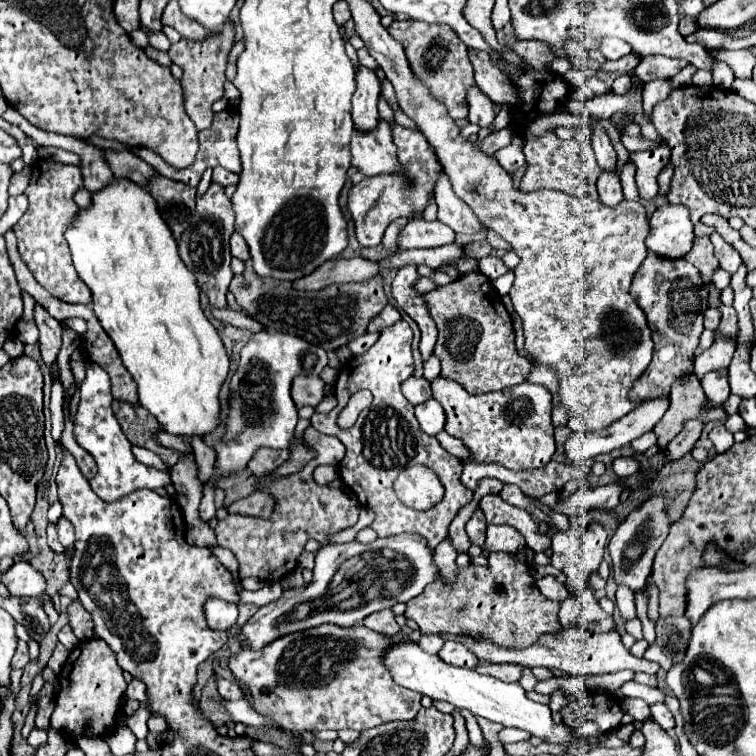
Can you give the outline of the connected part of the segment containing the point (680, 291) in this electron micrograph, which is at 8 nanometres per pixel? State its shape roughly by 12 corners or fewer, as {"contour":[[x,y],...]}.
{"contour":[[650,252],[630,294],[654,358],[630,390],[668,398],[694,374],[708,288],[688,260]]}

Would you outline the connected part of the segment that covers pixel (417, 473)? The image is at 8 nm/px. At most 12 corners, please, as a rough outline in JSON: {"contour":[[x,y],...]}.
{"contour":[[426,466],[402,470],[394,490],[404,504],[428,510],[444,496]]}

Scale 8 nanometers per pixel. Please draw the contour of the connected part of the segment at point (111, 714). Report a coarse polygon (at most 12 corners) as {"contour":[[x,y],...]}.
{"contour":[[100,638],[68,656],[52,728],[102,736],[126,682]]}

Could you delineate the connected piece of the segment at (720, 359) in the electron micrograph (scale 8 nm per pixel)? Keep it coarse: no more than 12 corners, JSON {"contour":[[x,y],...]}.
{"contour":[[720,334],[712,348],[696,358],[696,376],[722,370],[736,350],[732,336]]}

